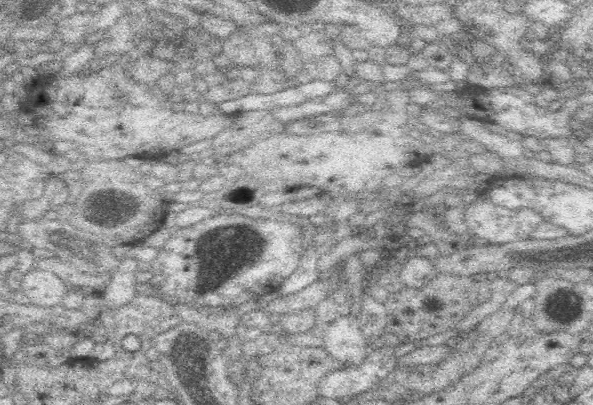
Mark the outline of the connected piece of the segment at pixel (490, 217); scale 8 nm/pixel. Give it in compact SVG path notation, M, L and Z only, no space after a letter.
M471 203L465 209L465 225L477 235L494 244L513 242L519 223L513 211L491 205L491 207L475 207Z

